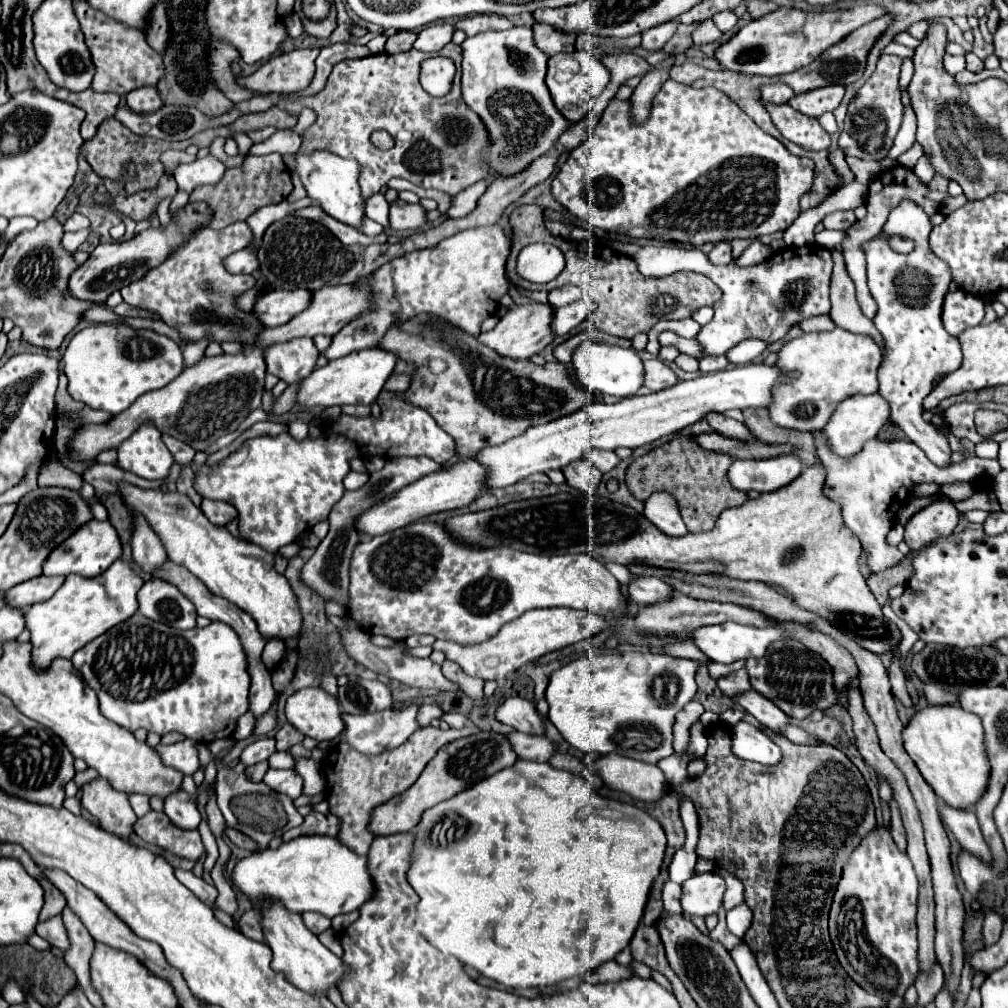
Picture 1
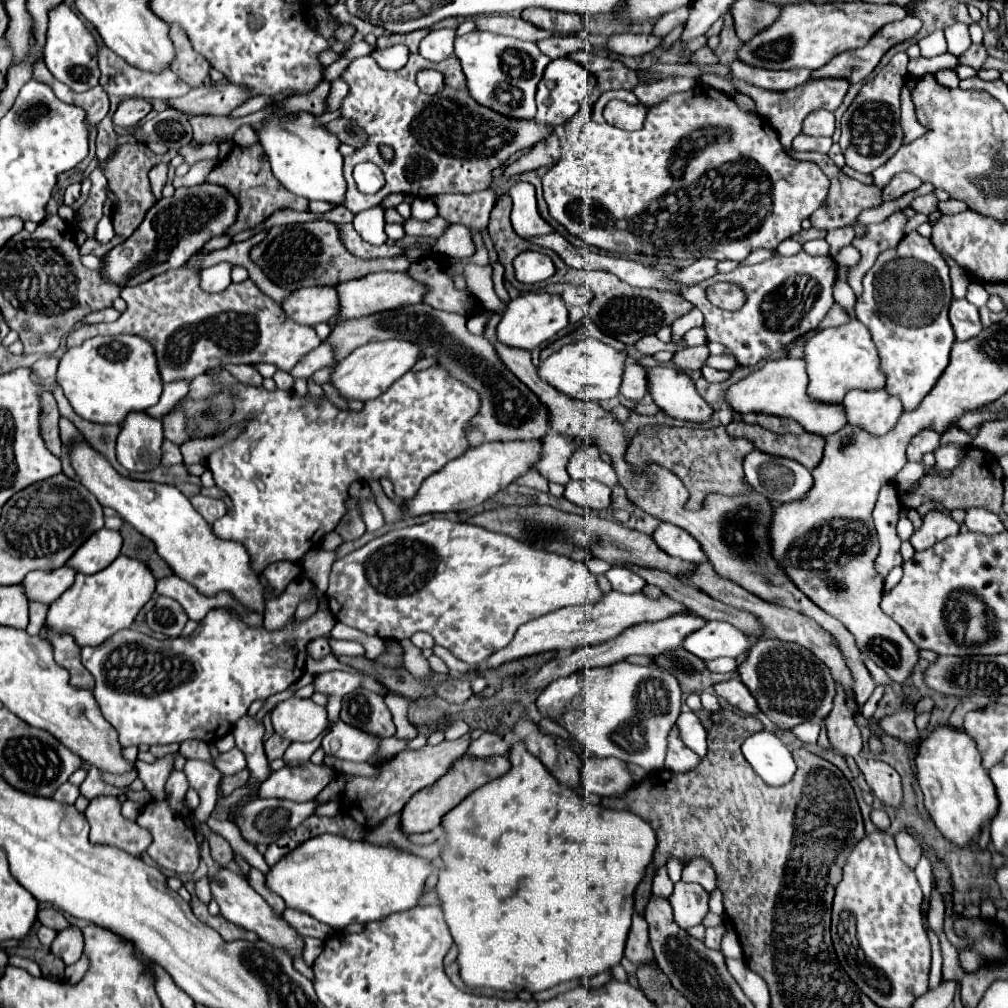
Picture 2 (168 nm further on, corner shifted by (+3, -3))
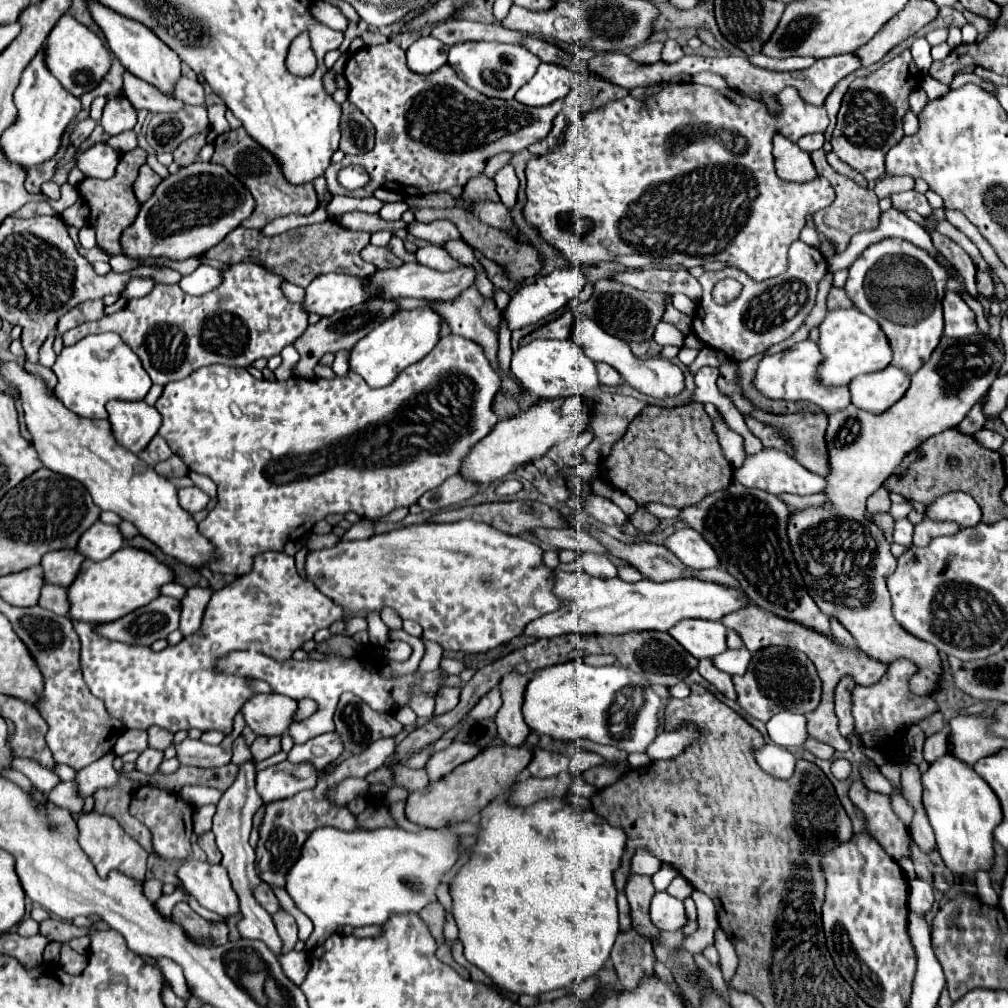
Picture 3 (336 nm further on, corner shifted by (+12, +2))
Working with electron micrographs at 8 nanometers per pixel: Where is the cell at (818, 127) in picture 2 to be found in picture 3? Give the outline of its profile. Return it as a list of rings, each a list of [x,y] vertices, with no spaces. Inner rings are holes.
[[[680,82],[680,84],[666,84],[658,94],[650,96],[648,100],[638,100],[634,96],[626,96],[624,100],[614,100],[594,112],[588,112],[582,122],[578,136],[570,142],[564,142],[558,146],[552,154],[532,158],[526,166],[526,204],[522,208],[524,218],[530,226],[534,226],[540,232],[540,238],[548,242],[552,248],[556,248],[566,260],[580,264],[580,266],[592,266],[598,262],[618,262],[626,268],[634,270],[648,270],[648,268],[668,268],[668,266],[704,266],[708,262],[726,262],[728,266],[734,266],[752,280],[770,280],[780,276],[784,268],[788,268],[788,248],[794,240],[798,240],[800,230],[806,226],[806,214],[814,214],[822,208],[828,208],[834,202],[834,188],[826,178],[816,178],[808,184],[794,184],[780,180],[774,172],[774,156],[772,156],[772,138],[774,134],[782,134],[786,138],[798,138],[806,134],[824,133],[828,128],[828,116],[824,106],[812,106],[794,88],[784,88],[778,94],[778,112],[772,112],[762,100],[744,96],[742,92],[724,90],[724,94],[710,86],[700,86],[692,82]]]

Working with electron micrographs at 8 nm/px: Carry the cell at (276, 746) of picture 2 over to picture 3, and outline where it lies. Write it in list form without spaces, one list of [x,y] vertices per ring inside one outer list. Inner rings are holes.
[[[258,736],[252,746],[250,746],[250,752],[254,756],[254,760],[264,760],[264,758],[270,758],[272,754],[280,752],[280,736],[272,736],[272,738],[264,738],[264,736]]]

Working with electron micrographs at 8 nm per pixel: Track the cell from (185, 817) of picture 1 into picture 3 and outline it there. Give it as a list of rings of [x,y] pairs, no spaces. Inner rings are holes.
[[[148,748],[138,756],[136,770],[144,772],[144,774],[154,774],[154,772],[158,772],[160,762],[162,762],[162,752],[154,750],[154,748]]]

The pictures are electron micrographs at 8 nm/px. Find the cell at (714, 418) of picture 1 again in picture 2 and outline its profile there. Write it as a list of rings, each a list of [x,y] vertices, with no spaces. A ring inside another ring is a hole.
[[[677,367],[649,369],[649,391],[661,411],[675,419],[703,425],[715,409],[695,391],[693,381]]]

